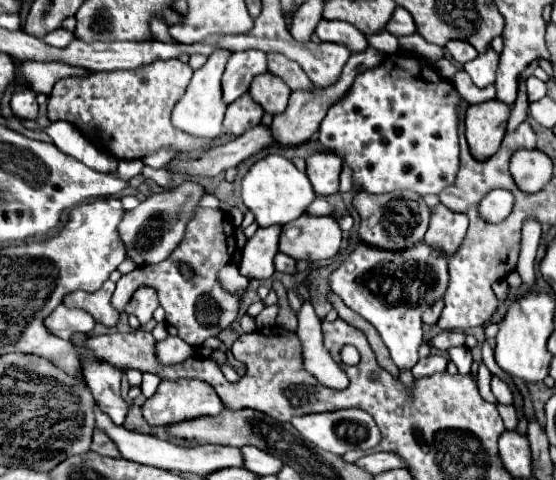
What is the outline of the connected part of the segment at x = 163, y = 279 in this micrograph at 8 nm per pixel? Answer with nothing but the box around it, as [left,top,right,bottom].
[113,207,243,347]

